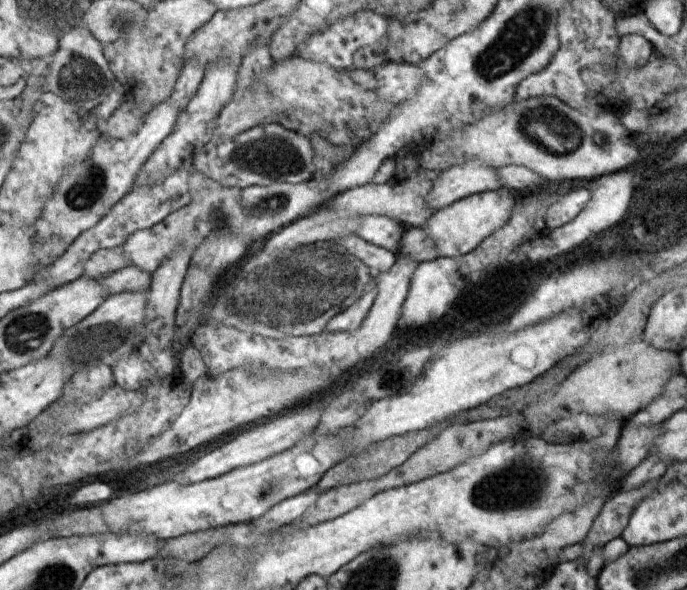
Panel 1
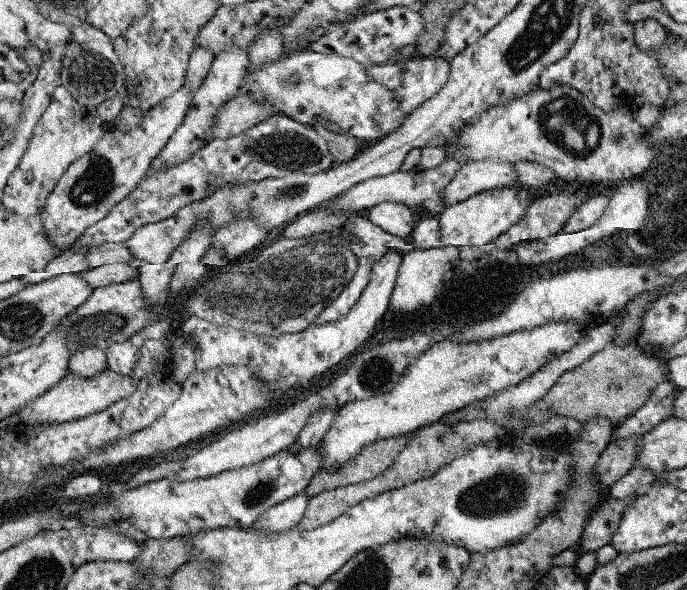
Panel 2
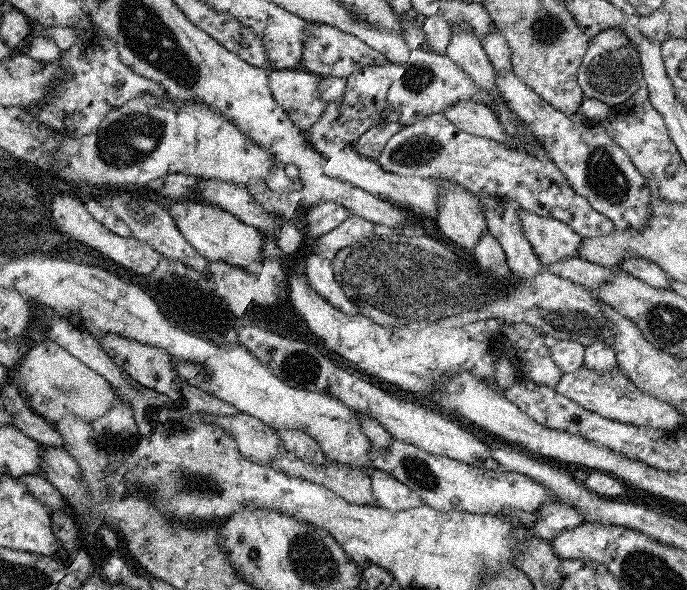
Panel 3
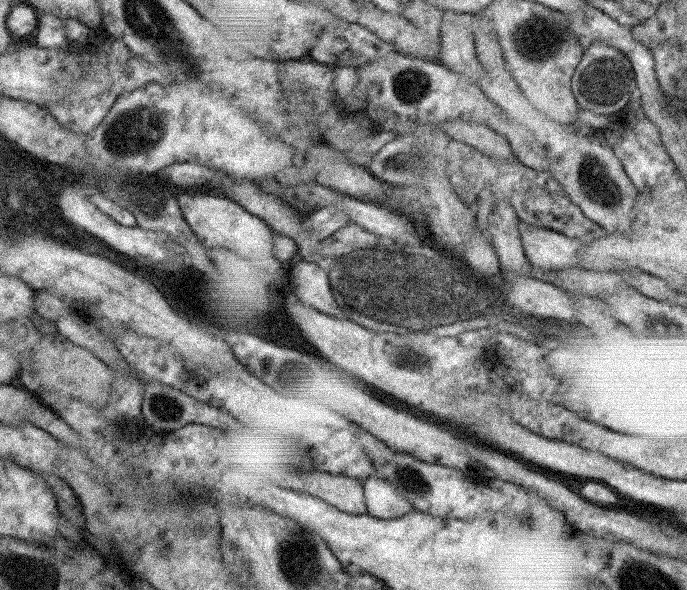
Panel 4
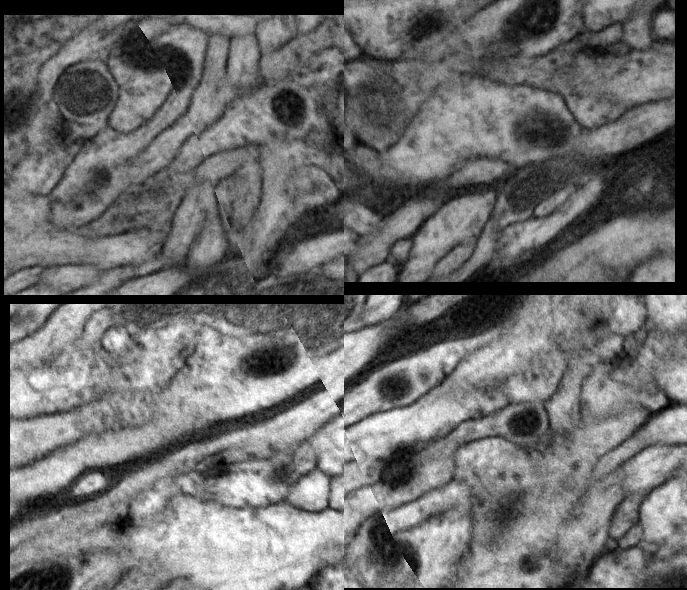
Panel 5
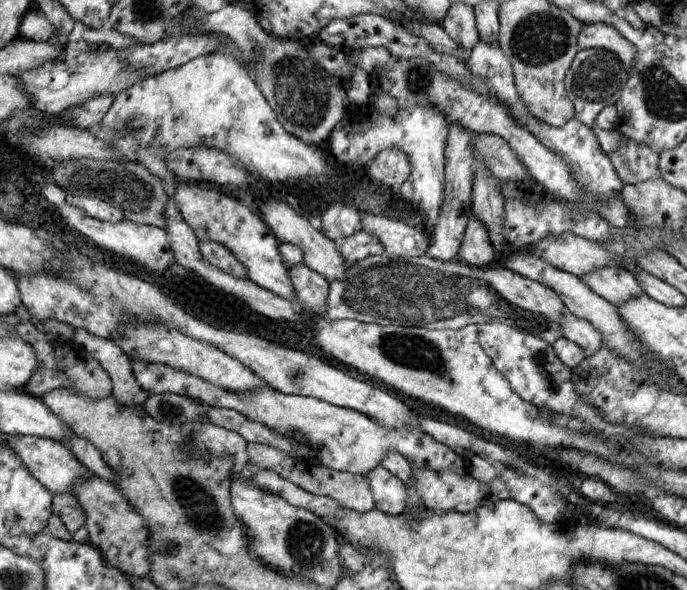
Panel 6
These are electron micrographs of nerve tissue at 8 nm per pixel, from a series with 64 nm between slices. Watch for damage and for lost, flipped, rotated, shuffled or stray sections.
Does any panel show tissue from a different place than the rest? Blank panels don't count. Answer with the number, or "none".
none

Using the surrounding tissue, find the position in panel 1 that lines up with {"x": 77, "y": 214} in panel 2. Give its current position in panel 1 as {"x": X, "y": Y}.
{"x": 72, "y": 217}

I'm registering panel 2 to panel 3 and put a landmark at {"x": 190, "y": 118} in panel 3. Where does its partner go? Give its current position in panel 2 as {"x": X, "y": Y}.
{"x": 515, "y": 102}

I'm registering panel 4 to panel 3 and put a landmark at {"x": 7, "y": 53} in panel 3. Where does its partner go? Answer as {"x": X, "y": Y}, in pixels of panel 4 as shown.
{"x": 14, "y": 44}

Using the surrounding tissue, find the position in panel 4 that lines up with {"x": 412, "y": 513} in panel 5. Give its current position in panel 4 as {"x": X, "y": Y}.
{"x": 280, "y": 499}

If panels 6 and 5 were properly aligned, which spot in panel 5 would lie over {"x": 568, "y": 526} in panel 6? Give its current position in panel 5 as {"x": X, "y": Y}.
{"x": 118, "y": 523}

